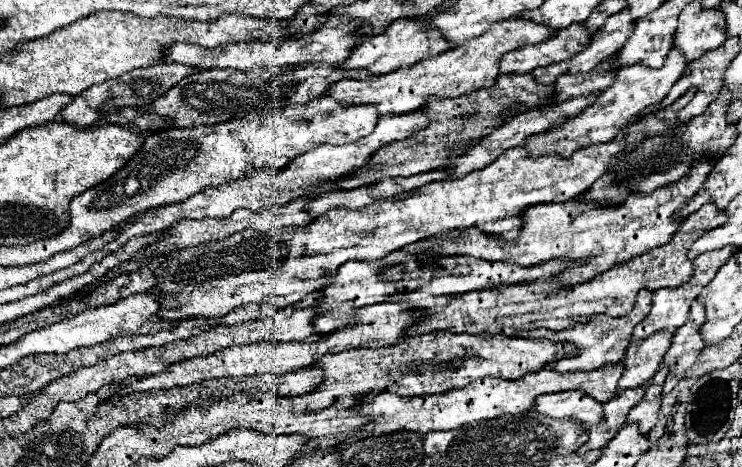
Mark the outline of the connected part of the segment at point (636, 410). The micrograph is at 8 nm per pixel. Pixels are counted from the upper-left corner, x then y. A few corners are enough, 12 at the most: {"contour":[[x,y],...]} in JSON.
{"contour":[[668,370],[656,372],[644,398],[628,412],[628,424],[648,434],[656,424]]}

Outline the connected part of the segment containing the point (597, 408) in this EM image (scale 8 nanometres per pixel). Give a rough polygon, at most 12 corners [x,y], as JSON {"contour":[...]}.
{"contour":[[582,392],[542,394],[532,410],[572,418],[602,422],[602,404]]}

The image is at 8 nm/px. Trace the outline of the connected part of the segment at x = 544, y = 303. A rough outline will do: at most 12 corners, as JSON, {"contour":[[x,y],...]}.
{"contour":[[714,204],[674,238],[556,296],[522,304],[482,334],[564,330],[626,316],[638,290],[690,280],[688,248],[726,216]]}

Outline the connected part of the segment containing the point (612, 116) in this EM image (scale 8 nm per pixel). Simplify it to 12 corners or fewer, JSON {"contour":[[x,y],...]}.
{"contour":[[688,62],[628,66],[594,104],[528,136],[528,158],[614,138],[660,102]]}

